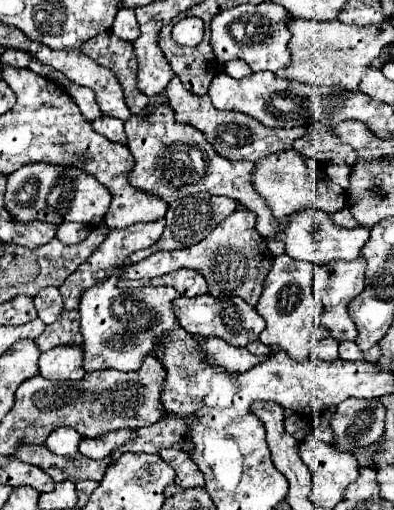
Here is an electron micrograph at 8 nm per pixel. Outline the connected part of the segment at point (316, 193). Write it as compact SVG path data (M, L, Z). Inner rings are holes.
M294 149L258 159L252 181L254 181L256 191L266 199L274 217L280 223L286 223L286 219L292 213L304 209L304 207L316 207L316 209L322 209L330 215L344 207L344 191L336 183L332 183L330 179L322 179L316 173L312 173L306 167L304 157L300 153L296 153Z

